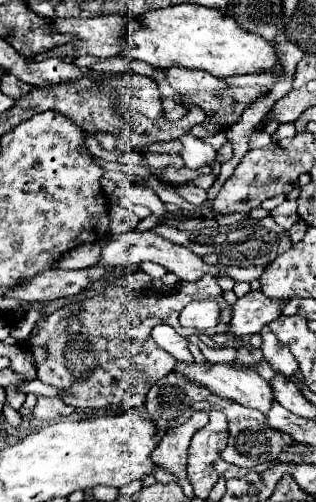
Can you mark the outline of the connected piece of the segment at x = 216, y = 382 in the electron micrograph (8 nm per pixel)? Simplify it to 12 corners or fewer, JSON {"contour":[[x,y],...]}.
{"contour":[[176,363],[176,371],[244,407],[268,413],[272,387],[228,363]]}

